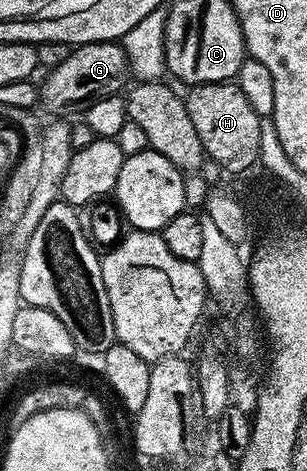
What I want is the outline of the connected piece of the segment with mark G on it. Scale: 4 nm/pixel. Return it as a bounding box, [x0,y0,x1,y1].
[38,41,129,110]

